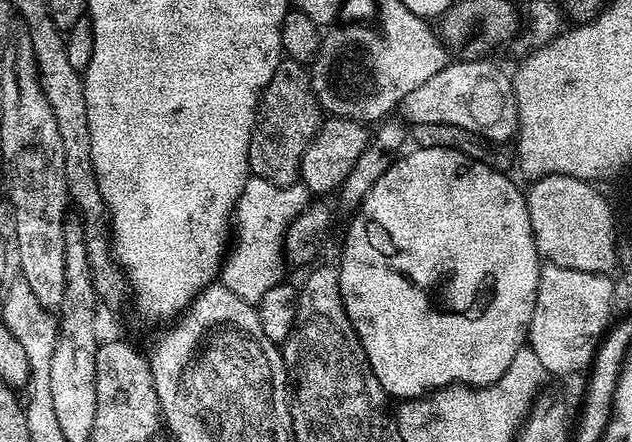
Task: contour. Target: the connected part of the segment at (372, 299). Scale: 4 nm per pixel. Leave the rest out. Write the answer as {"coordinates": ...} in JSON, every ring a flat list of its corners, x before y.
{"coordinates":[[414,147,414,148,411,148,411,150,412,150,412,151,411,151,411,153,410,153,410,154,408,154,408,153,409,153,409,152,407,152,407,153,406,153,406,154,405,154,405,155,402,155,402,156,399,156,399,158,398,158,398,160,397,160,397,161,395,161,395,163,394,163,394,165,393,165,393,166,392,166,392,167,388,167,388,171,384,171,384,175,380,175,380,179,376,179,376,187,372,187,372,191,368,191,368,195,367,195,367,196,366,196,366,197,365,197,365,198,364,198,364,200,362,200,362,203,361,203,361,205,359,205,359,206,357,206,357,209,356,209,356,212,355,212,355,213,358,213,358,214,356,214,356,215,355,215,355,217,354,217,354,218,352,218,352,219,351,219,351,221,350,221,350,226,348,226,348,227,347,227,347,229,346,229,346,238,344,238,344,239,343,239,343,241,342,241,342,245,343,245,343,249,342,249,342,258,340,258,340,259,339,259,339,261,336,261,336,268,337,268,337,271,338,271,338,278,339,278,339,279,340,279,340,295,341,295,341,296,342,296,342,302,343,302,343,303,344,303,344,311,345,311,345,312,346,312,346,314,347,314,347,315,348,315,348,319,349,319,349,320,350,320,350,322,351,322,351,323,352,323,352,327,353,327,353,328,354,328,354,329,355,329,355,331,356,331,356,332,357,332,357,333,358,333,358,338,359,338,359,339,360,339,360,343,361,343,361,344,362,344,362,346,363,346,363,347,364,347,364,355,368,355,368,363,369,363,369,364,370,364,370,366,371,366,371,367,372,367,372,371,373,371,373,372,374,372,374,374,375,374,375,375,376,375,376,379,380,379,380,387,384,387,384,391,385,391,385,392,386,392,386,395,387,395,387,398,390,398,390,399,394,399,394,397,398,397,398,398,397,398,397,399,401,399,401,400,402,400,402,401,412,401,412,400,415,400,415,399,417,399,417,398,420,398,420,397,424,397,424,396,427,396,427,395,429,395,429,394,431,394,431,393,433,393,433,392,434,392,434,390,435,390,435,389,444,389,444,388,446,388,446,386,447,386,447,385,460,385,460,384,464,384,464,385,468,385,468,386,471,386,471,387,485,387,485,386,488,386,488,385,497,385,497,383,498,383,498,380,499,380,499,379,501,379,501,378,502,378,502,376,503,376,503,375,505,375,505,374,506,374,506,372,507,372,507,371,508,371,508,367,509,367,509,366,510,366,510,364,511,364,511,363,512,363,512,359,516,359,516,355,517,355,517,354,518,354,518,353,519,353,519,351,520,351,520,350,521,350,521,349,523,349,523,347,524,347,524,346,525,346,525,345,526,345,526,344,527,344,527,341,528,341,528,334,529,334,529,332,530,332,530,318,529,318,529,317,531,317,531,316,532,316,532,314,533,314,533,313,534,313,534,308,535,308,535,307,536,307,536,291,537,291,537,290,538,290,538,270,539,270,539,268,540,268,540,258,539,258,539,255,538,255,538,251,537,251,537,247,536,247,536,243,535,243,535,242,534,242,534,237,533,237,533,231,532,231,532,227,531,227,531,226,530,226,530,225,529,225,529,215,528,215,528,209,527,209,527,207,526,207,526,198,525,198,525,196,524,196,524,193,523,193,523,190,522,190,522,189,520,189,520,190,518,190,518,189,517,189,517,187,516,187,516,186,514,186,514,185,513,185,513,183,512,183,512,182,510,182,510,181,509,181,509,179,510,179,510,177,509,177,509,176,507,176,507,174,505,174,505,173,501,173,501,172,500,172,500,171,498,171,498,170,494,170,494,169,493,169,493,168,491,168,491,166,489,166,489,165,488,165,488,164,487,164,487,162,486,162,486,161,485,161,485,160,482,160,482,159,475,159,475,158,473,158,473,157,468,157,468,156,466,156,466,155,465,155,465,154,463,154,463,153,461,153,461,152,459,152,459,151,458,151,458,150,454,150,454,149,441,149,441,148,440,148,440,147,432,147,432,148,431,148,431,149,422,149,422,148,417,148,417,147]]}

